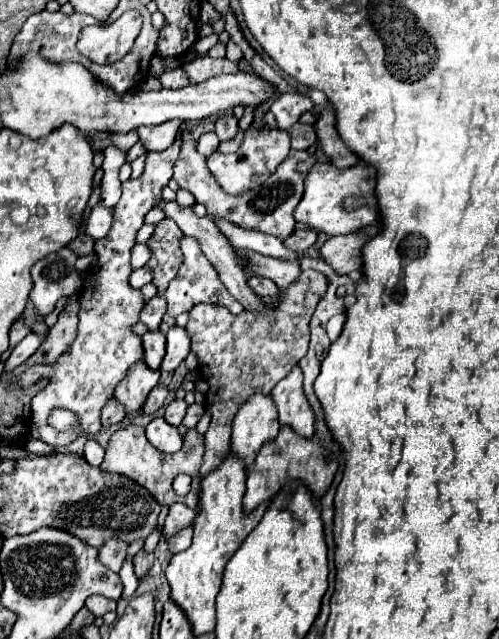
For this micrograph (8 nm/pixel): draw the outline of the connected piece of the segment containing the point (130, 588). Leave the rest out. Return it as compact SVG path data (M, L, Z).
M126 560L124 566L122 566L122 570L120 570L118 574L120 574L122 582L124 582L124 594L122 594L122 598L130 598L130 596L136 592L136 588L138 588L138 578L136 578L136 574L134 574L132 562Z

